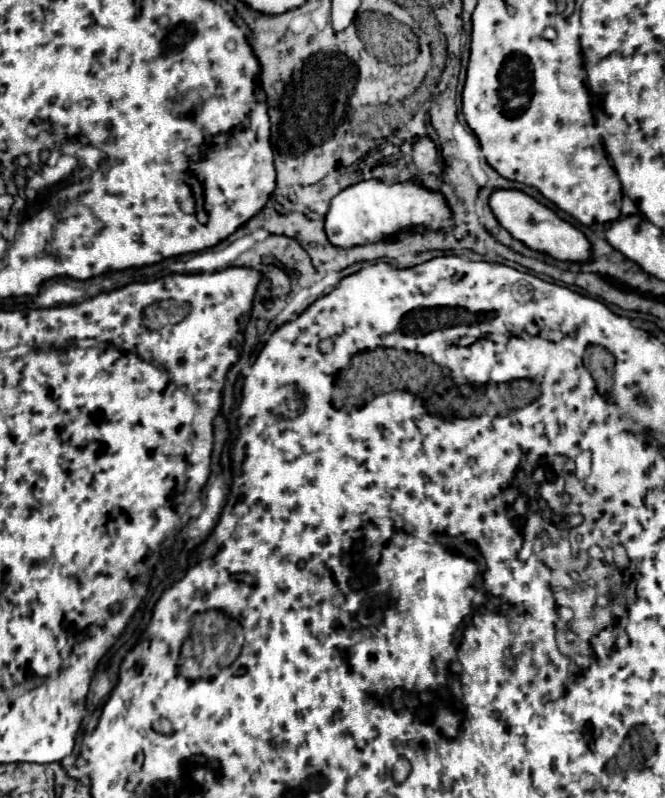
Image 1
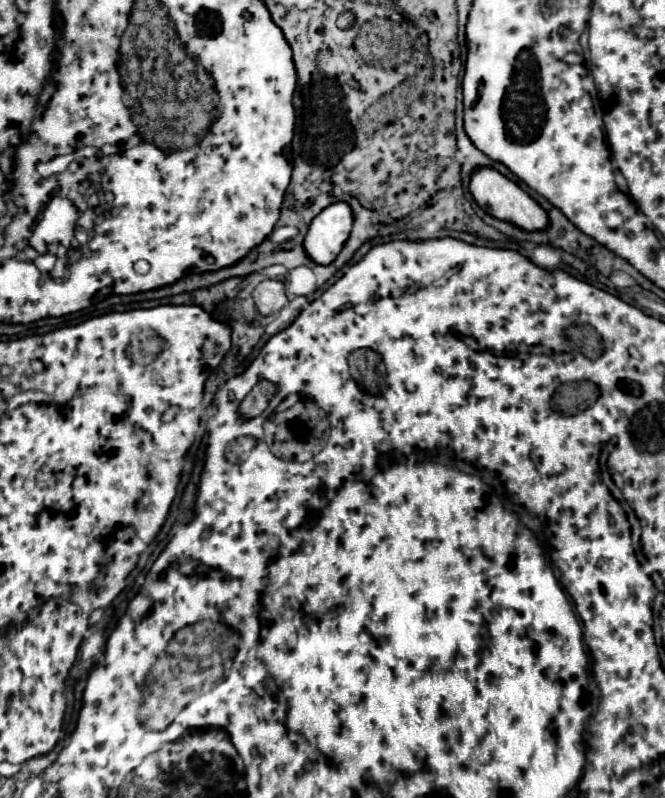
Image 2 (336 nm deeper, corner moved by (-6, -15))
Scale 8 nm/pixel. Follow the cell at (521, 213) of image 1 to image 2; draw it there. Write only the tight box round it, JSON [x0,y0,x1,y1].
[469,167,549,231]

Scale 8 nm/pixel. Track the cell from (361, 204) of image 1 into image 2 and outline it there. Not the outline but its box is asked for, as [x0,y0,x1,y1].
[303,203,353,265]

